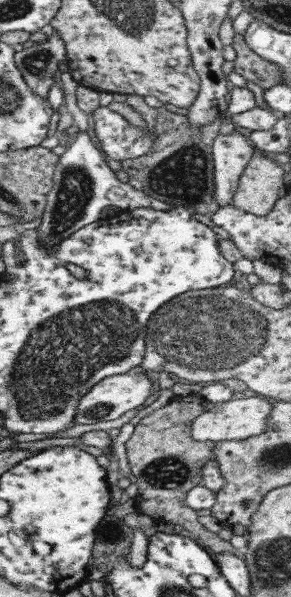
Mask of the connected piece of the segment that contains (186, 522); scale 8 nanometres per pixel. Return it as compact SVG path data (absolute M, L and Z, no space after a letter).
M194 394L178 395L166 405L140 418L134 426L134 432L126 442L126 454L137 486L136 511L150 519L180 525L214 553L230 551L236 558L244 560L242 550L236 550L226 540L208 533L197 522L196 510L187 506L185 501L187 492L201 484L202 465L213 460L211 448L214 442L200 442L190 435L192 422L204 411L204 402L205 399Z

